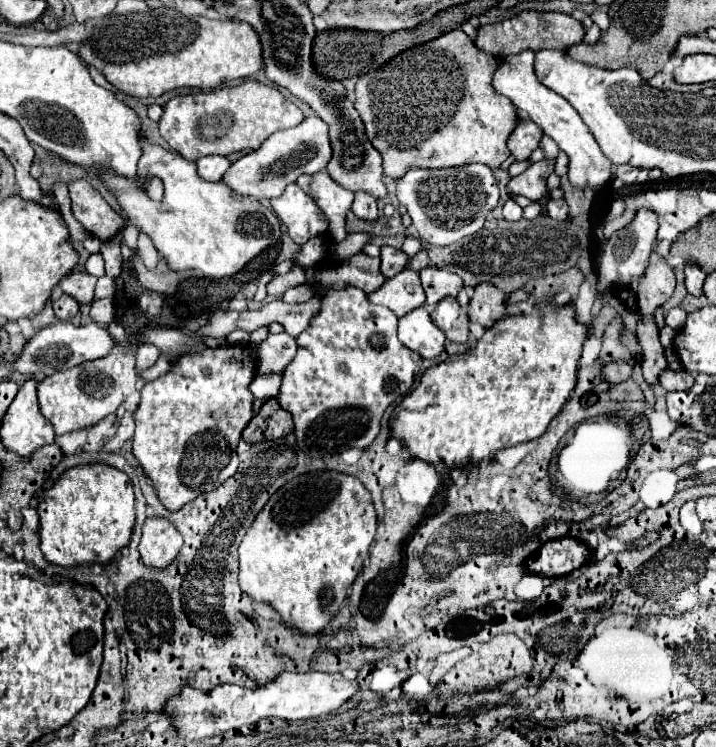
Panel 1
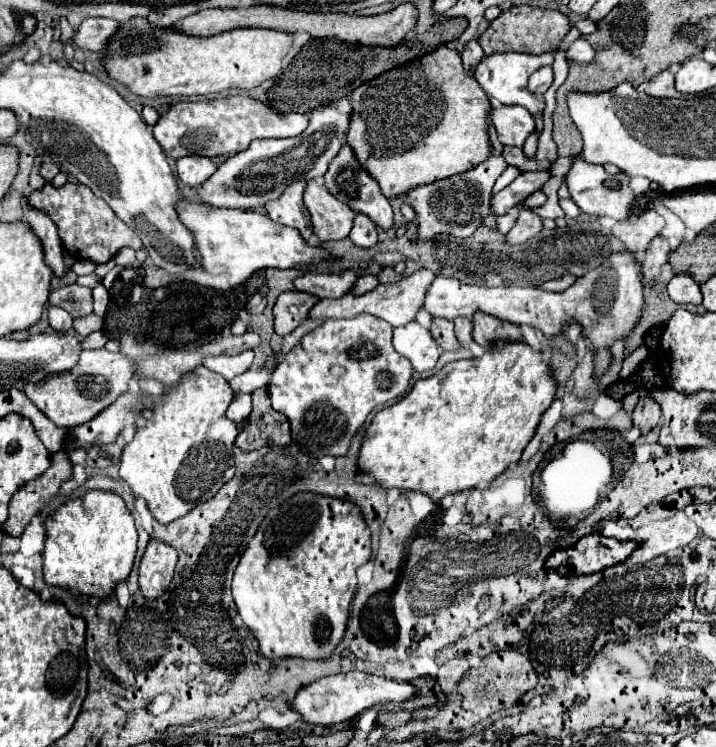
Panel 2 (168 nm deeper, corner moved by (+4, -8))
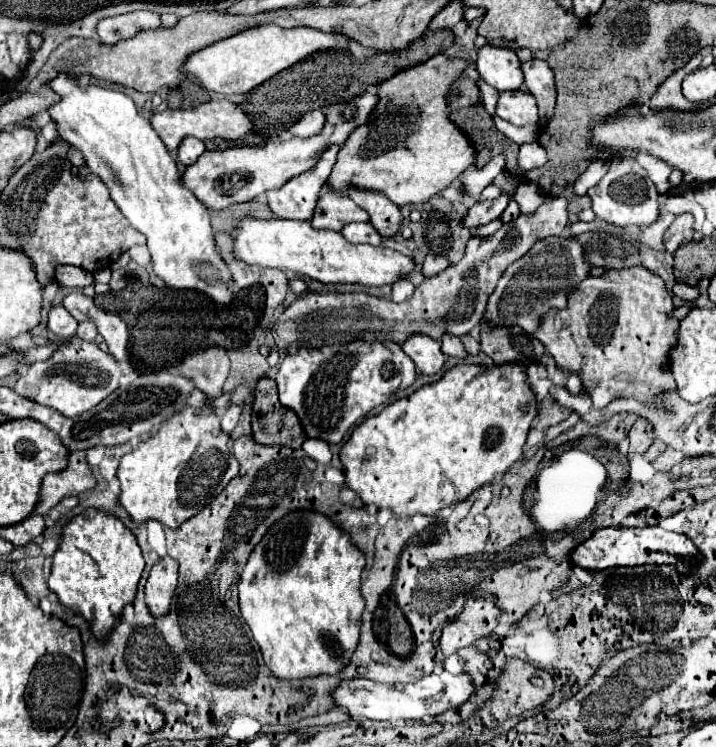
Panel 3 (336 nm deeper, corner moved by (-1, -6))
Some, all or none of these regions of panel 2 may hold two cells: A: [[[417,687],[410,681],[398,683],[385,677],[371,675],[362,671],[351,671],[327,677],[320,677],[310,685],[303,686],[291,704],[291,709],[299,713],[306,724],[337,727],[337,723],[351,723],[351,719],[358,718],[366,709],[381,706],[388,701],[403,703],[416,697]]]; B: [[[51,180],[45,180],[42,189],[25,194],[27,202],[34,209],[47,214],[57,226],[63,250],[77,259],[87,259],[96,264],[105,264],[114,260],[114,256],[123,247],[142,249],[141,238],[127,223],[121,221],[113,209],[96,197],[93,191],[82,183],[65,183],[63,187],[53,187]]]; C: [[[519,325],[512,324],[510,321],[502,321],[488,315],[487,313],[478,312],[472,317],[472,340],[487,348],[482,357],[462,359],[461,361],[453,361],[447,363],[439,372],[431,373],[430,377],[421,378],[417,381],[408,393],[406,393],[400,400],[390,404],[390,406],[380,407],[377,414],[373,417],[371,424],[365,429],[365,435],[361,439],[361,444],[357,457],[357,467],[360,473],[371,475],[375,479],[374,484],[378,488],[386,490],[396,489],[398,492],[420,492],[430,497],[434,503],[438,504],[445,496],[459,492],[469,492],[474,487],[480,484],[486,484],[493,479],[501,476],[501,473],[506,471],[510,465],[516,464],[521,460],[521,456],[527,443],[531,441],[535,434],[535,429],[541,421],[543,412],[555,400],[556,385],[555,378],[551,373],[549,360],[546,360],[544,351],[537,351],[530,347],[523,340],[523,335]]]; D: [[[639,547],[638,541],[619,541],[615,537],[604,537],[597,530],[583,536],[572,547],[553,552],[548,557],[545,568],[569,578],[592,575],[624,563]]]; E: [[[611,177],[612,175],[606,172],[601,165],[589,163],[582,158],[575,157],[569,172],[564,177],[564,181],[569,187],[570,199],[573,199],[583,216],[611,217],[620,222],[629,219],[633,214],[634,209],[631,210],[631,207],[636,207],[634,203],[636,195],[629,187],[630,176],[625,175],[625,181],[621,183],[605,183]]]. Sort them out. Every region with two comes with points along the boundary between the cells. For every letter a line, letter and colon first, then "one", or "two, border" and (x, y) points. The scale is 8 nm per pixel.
A: one
B: one
C: two, border (523, 342), (509, 341), (496, 343), (487, 348)
D: one
E: one

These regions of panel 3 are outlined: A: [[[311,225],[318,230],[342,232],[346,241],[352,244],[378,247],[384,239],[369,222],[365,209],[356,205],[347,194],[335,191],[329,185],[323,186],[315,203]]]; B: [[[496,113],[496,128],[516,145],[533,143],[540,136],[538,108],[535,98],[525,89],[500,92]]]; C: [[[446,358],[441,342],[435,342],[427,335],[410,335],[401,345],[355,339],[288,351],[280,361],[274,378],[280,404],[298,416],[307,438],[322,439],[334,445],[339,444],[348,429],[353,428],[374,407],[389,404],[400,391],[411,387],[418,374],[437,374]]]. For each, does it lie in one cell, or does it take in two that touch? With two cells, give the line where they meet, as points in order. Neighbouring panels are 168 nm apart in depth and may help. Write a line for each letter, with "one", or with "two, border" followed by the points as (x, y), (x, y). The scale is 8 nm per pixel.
A: two, border (368, 221), (349, 222), (341, 229), (342, 231)
B: two, border (495, 116), (499, 116), (518, 126), (528, 123), (537, 124)
C: two, border (401, 345), (401, 348), (409, 356), (418, 373)

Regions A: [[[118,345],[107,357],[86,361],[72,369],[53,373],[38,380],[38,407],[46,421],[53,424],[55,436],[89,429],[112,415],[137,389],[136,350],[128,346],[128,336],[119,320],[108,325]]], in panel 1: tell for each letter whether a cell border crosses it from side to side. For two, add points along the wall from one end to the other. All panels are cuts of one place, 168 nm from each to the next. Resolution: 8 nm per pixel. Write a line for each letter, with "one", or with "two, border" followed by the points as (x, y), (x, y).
A: one

